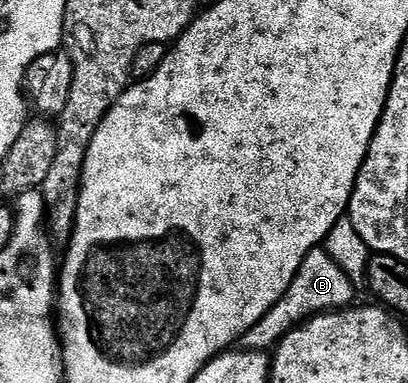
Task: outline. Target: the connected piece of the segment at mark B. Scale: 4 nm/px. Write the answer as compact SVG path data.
M318 248L307 252L303 264L299 264L299 272L295 272L295 280L283 292L283 296L270 308L267 316L259 320L247 331L243 339L246 350L259 350L269 352L276 347L285 335L293 331L302 322L314 318L317 314L328 314L335 310L344 310L354 305L355 297L359 290L353 286L351 278L343 268L331 258L324 248Z

